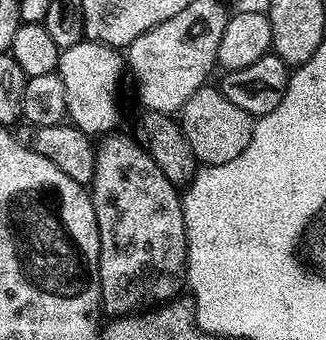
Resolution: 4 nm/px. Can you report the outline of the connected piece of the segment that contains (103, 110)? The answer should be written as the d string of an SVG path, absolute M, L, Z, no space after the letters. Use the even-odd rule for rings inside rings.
M83 40L58 55L56 73L64 84L65 117L85 134L106 136L117 131L118 81L124 74L124 58L117 49L103 42Z

